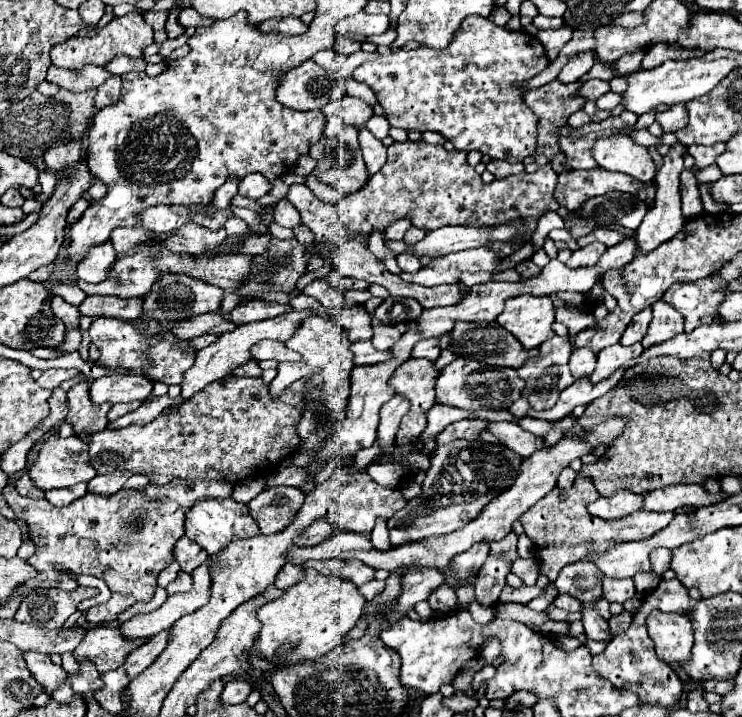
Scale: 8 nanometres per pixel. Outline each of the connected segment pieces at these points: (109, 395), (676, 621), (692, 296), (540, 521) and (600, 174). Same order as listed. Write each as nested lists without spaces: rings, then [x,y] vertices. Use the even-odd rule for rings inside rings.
[[[114,375],[100,377],[92,383],[90,395],[94,403],[130,403],[148,401],[154,383],[140,375]]]
[[[652,611],[646,617],[646,629],[656,645],[656,653],[662,661],[686,661],[692,649],[692,627],[686,615]]]
[[[718,275],[706,277],[694,283],[674,283],[664,295],[662,301],[672,305],[684,317],[684,331],[690,333],[702,323],[714,323],[718,319],[718,303],[726,297],[726,289],[722,289],[722,279]]]
[[[578,473],[576,481],[570,489],[554,487],[554,491],[550,491],[550,495],[546,495],[542,501],[538,501],[534,507],[530,507],[530,511],[526,511],[520,517],[520,523],[524,525],[524,533],[534,543],[534,555],[538,557],[540,573],[546,575],[552,583],[556,581],[558,571],[564,565],[576,563],[590,553],[602,555],[608,549],[612,549],[614,545],[620,545],[626,541],[642,541],[646,537],[654,535],[656,531],[664,529],[676,515],[676,513],[658,515],[658,513],[638,511],[626,519],[602,521],[600,517],[594,517],[586,511],[586,505],[596,499],[598,499],[598,495],[596,495],[596,487],[594,487],[592,479]],[[590,489],[594,489],[594,493]]]
[[[594,167],[590,171],[566,171],[558,177],[558,187],[554,191],[554,199],[570,211],[582,209],[590,197],[598,197],[610,191],[622,191],[630,195],[638,195],[648,207],[654,205],[654,183],[642,183],[626,173],[606,171],[602,167]]]

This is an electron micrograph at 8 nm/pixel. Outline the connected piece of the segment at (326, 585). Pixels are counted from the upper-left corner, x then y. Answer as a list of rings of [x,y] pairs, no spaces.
[[[304,569],[302,581],[288,587],[282,597],[258,609],[258,621],[262,623],[262,629],[256,647],[278,667],[314,661],[338,647],[342,635],[346,635],[356,625],[364,607],[362,601],[366,603],[358,587],[348,579],[322,575],[316,569]]]

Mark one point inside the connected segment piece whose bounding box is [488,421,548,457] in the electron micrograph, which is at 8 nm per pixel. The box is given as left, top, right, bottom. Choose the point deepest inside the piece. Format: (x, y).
(523, 443)

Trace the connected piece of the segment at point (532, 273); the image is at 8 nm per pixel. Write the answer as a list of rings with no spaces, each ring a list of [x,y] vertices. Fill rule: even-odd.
[[[526,260],[519,263],[515,270],[524,279],[533,278],[539,275],[540,268],[536,266],[531,260]]]

